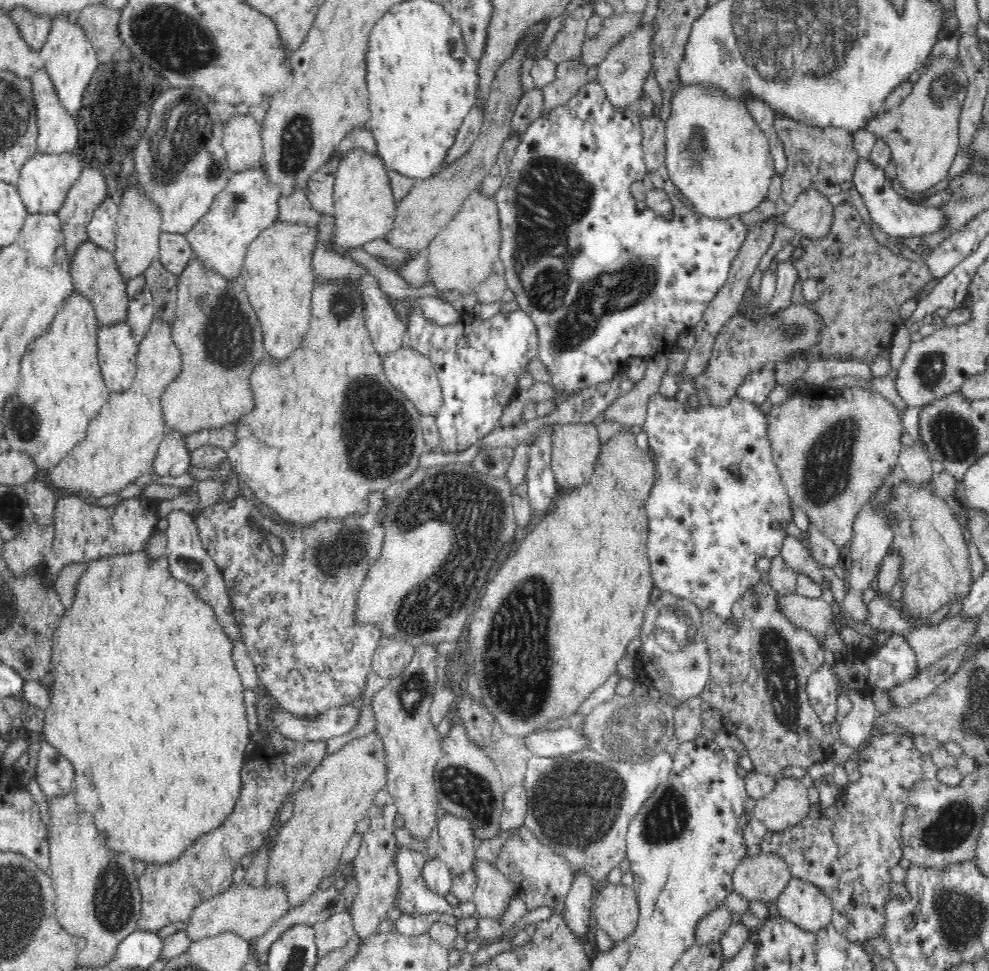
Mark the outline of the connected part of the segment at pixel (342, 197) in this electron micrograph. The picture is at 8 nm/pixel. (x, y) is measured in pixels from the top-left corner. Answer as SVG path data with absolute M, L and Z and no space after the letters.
M356 146L344 154L339 154L338 170L336 170L333 187L333 206L330 209L335 218L333 233L336 235L335 242L337 246L359 247L361 244L375 238L386 237L392 230L396 218L396 204L397 201L394 198L390 184L389 171L377 152L370 153L366 149Z

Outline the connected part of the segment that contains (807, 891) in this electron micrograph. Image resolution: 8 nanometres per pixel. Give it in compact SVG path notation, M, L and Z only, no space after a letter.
M791 878L775 901L779 916L804 931L816 933L831 925L832 901L812 883Z

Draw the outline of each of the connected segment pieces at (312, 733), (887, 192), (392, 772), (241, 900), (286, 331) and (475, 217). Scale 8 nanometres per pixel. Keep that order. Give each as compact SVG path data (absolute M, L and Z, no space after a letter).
M351 703L336 705L316 716L312 720L294 717L292 713L277 709L272 714L276 725L280 727L288 737L293 739L324 739L336 736L348 736L354 732L354 726L360 724L362 712L358 706L352 706Z
M858 159L853 184L862 196L873 222L876 222L890 237L899 237L906 241L912 237L918 240L928 234L938 234L940 230L944 230L948 226L948 215L946 215L944 207L926 208L916 206L908 199L904 199L896 184L886 178L884 170L876 168L869 159Z
M422 643L415 646L414 656L402 674L386 680L386 686L374 692L370 698L370 710L375 720L375 730L382 737L386 747L388 780L385 790L393 798L398 813L404 818L404 827L414 835L430 838L438 820L438 804L434 770L442 754L441 735L430 718L430 708L436 692L436 670L438 670L438 643Z
M245 882L238 886L232 886L228 891L224 891L224 894L201 902L200 906L195 907L190 921L186 922L188 927L185 930L193 941L206 937L214 937L228 931L240 935L240 937L249 942L253 942L256 938L270 931L281 919L284 919L284 916L287 916L291 909L292 905L290 905L287 884L285 882L278 882L276 884L265 882L260 886L253 886L251 883Z
M276 219L272 224L264 227L260 234L248 245L242 266L243 280L246 280L246 290L250 296L252 306L256 308L262 330L264 330L264 348L270 356L285 359L302 342L310 326L311 292L315 281L315 270L312 258L318 246L318 225L307 223L291 223Z
M479 188L464 199L459 211L447 222L447 226L430 241L428 251L429 283L441 293L438 302L444 301L446 292L468 294L477 289L492 273L492 266L499 258L502 233L496 196L486 195Z

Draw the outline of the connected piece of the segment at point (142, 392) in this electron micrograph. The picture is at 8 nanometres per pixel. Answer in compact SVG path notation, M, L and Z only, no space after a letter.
M155 314L147 333L140 339L136 374L128 390L110 393L98 414L88 421L80 442L43 476L58 490L84 498L120 493L138 477L153 472L153 462L165 433L166 417L162 398L168 386L182 372L182 351L172 339L172 322Z

